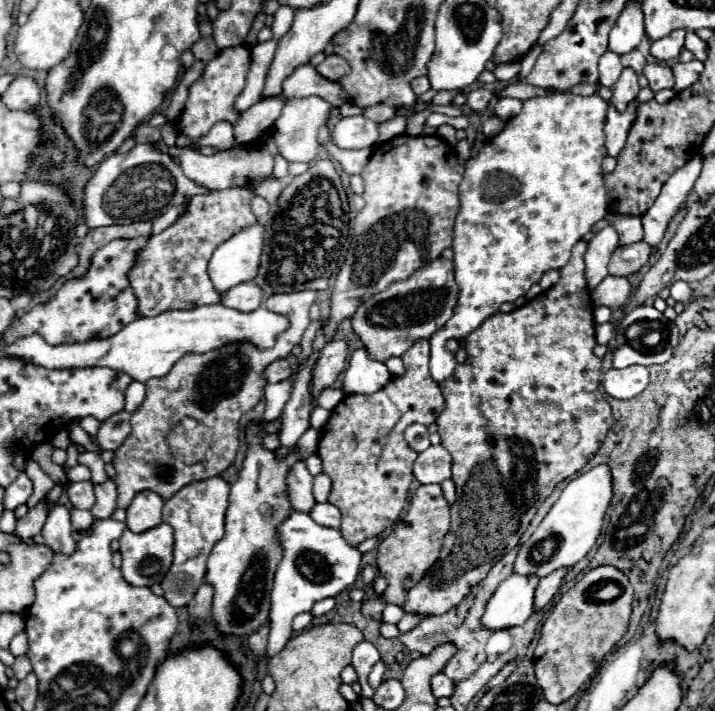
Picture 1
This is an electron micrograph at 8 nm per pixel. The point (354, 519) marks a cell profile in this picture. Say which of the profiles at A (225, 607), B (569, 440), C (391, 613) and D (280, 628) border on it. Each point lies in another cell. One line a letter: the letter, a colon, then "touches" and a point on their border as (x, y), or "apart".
A: touches (318, 441)
B: touches (443, 403)
C: apart
D: touches (346, 540)

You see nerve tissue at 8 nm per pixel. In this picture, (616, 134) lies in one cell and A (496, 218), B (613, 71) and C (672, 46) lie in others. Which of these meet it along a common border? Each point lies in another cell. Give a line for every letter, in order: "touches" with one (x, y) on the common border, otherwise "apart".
A: touches (604, 130)
B: apart
C: apart

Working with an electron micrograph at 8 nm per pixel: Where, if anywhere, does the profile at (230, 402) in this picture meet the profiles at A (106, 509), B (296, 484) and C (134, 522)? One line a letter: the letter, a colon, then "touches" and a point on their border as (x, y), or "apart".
A: touches (116, 492)
B: apart
C: touches (144, 490)

